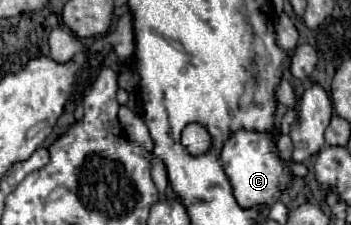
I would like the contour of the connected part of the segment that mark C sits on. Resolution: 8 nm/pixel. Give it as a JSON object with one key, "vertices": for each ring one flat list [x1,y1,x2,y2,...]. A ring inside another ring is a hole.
{"vertices":[[237,131,233,133,227,143,223,145,221,159,225,161,225,173,231,179,235,199,241,207,249,209,255,205,269,205,275,203,281,195,281,189,291,183,291,171,287,163,273,153,277,143,275,133,251,133,251,131]]}

